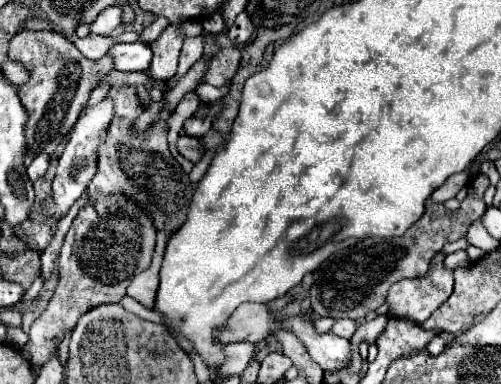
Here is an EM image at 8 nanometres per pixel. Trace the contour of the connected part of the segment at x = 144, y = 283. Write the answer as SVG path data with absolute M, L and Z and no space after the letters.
M164 231L158 233L158 243L156 243L156 251L154 251L154 257L152 257L152 265L142 271L140 275L136 275L132 279L132 283L128 285L126 293L130 297L134 297L136 301L152 309L152 303L154 303L154 297L156 297L156 287L158 287L158 269L160 269L160 263L162 263L162 255L164 255L164 245L166 245L166 235Z

